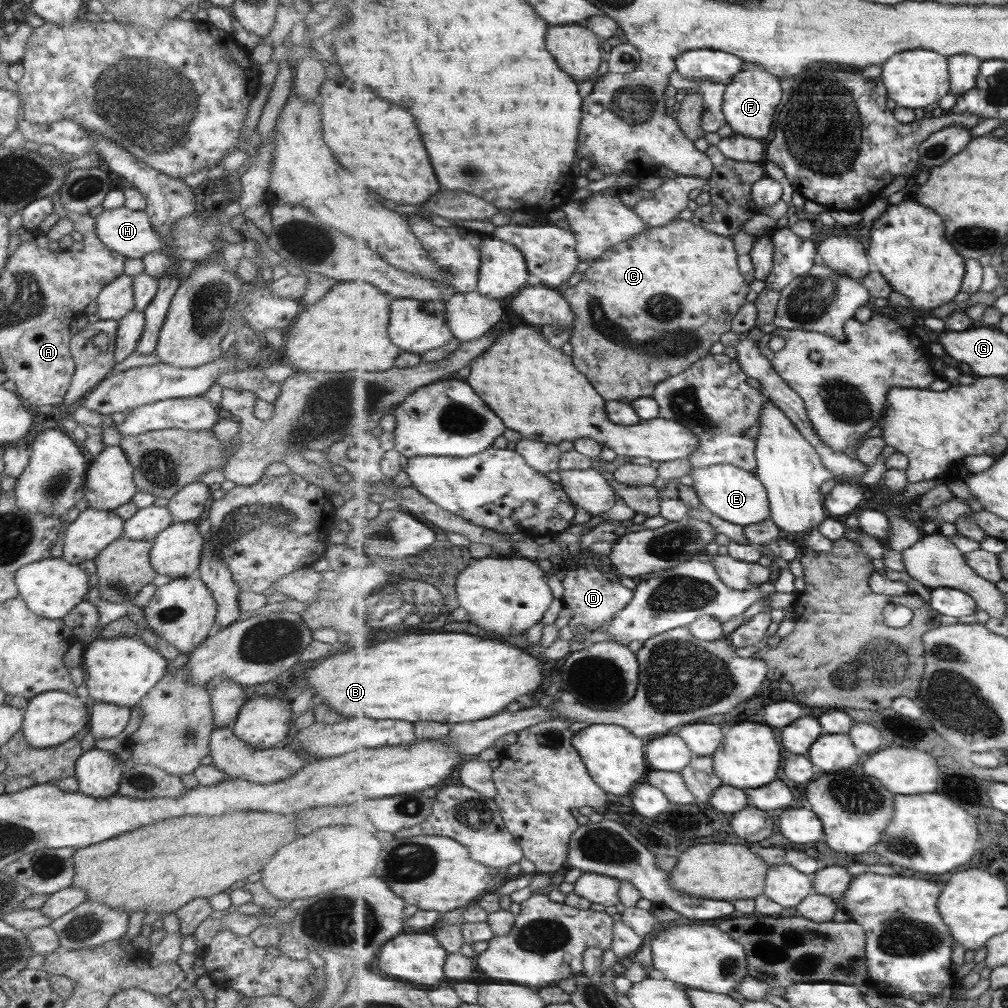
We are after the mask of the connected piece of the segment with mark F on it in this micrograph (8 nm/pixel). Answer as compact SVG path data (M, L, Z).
M745 63L743 70L726 85L722 109L733 132L749 138L767 138L769 132L773 130L773 118L777 106L781 104L781 98L783 98L783 90L777 75L767 72L766 68L758 64Z

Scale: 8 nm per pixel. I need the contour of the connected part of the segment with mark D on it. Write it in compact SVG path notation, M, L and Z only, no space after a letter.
M579 566L577 569L570 570L564 576L562 585L564 592L561 601L563 606L570 608L573 612L568 626L574 634L576 634L575 628L580 624L588 631L599 631L603 623L615 617L634 599L633 590L629 590L619 581L609 580L595 566L589 566L589 568Z

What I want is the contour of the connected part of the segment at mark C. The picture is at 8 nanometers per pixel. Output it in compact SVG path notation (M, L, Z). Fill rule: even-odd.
M677 219L667 224L667 226L661 226L661 228L648 226L643 234L639 234L639 236L635 236L635 238L621 244L611 246L582 274L581 282L562 290L563 295L569 301L575 313L574 334L570 341L573 348L571 355L574 358L575 366L587 376L591 384L597 389L597 392L607 401L619 401L631 405L634 400L652 397L659 383L681 374L692 364L697 363L698 360L709 356L711 346L716 342L720 342L722 337L727 332L730 332L733 318L737 316L741 306L747 304L747 294L751 292L749 282L740 272L739 257L740 255L732 237L719 236L719 234L709 232L709 230L695 225L693 220Z

